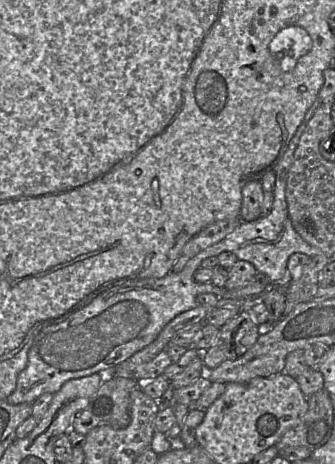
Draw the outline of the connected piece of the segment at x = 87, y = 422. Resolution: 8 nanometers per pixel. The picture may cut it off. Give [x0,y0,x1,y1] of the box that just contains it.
[70,377,141,436]

